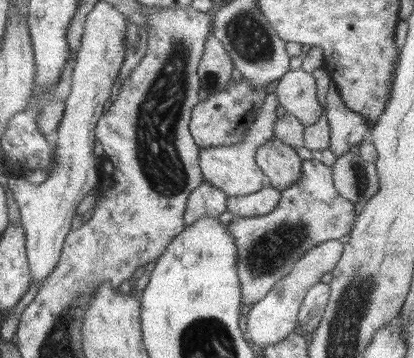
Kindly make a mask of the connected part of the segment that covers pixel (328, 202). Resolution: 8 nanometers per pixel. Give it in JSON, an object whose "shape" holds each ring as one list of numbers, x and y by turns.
{"shape":[[312,159,302,161,302,176,290,188,281,191,279,203,268,214,254,216,252,218,234,217,229,225,230,234,234,237,238,248,238,279,241,285,241,303,243,305,254,305,275,286,292,273,298,259,306,255,310,249,326,240,344,240,352,230,355,218,354,203,346,200,338,194,334,186,331,168,320,160]]}

